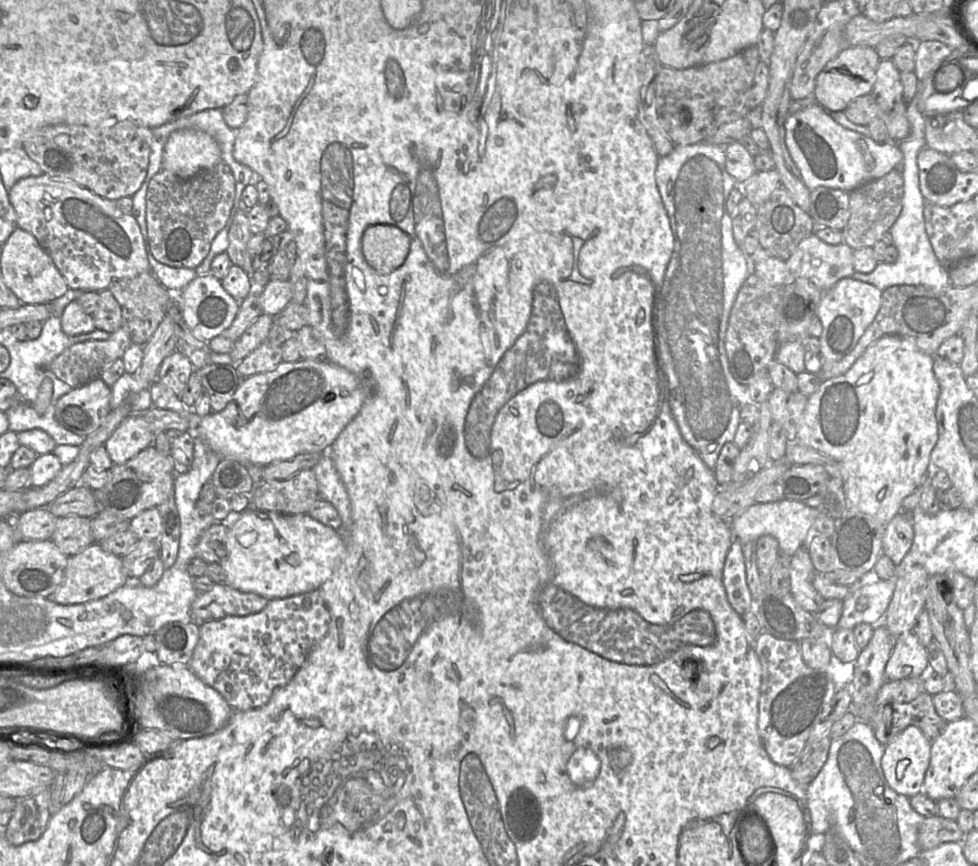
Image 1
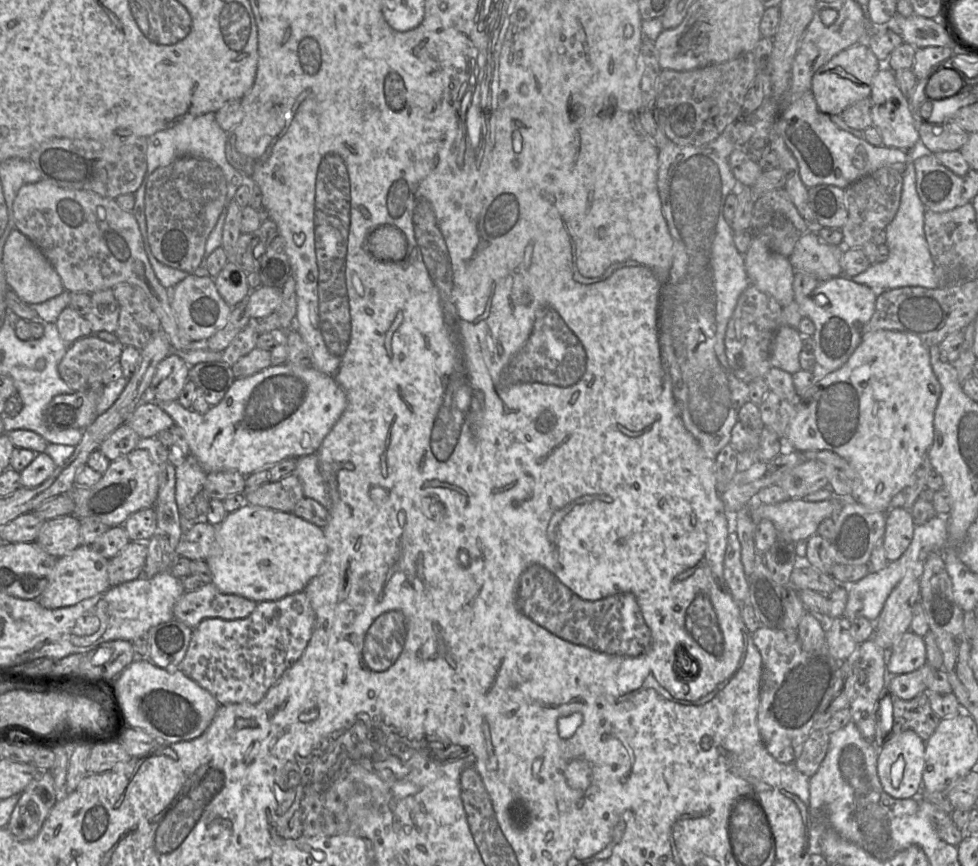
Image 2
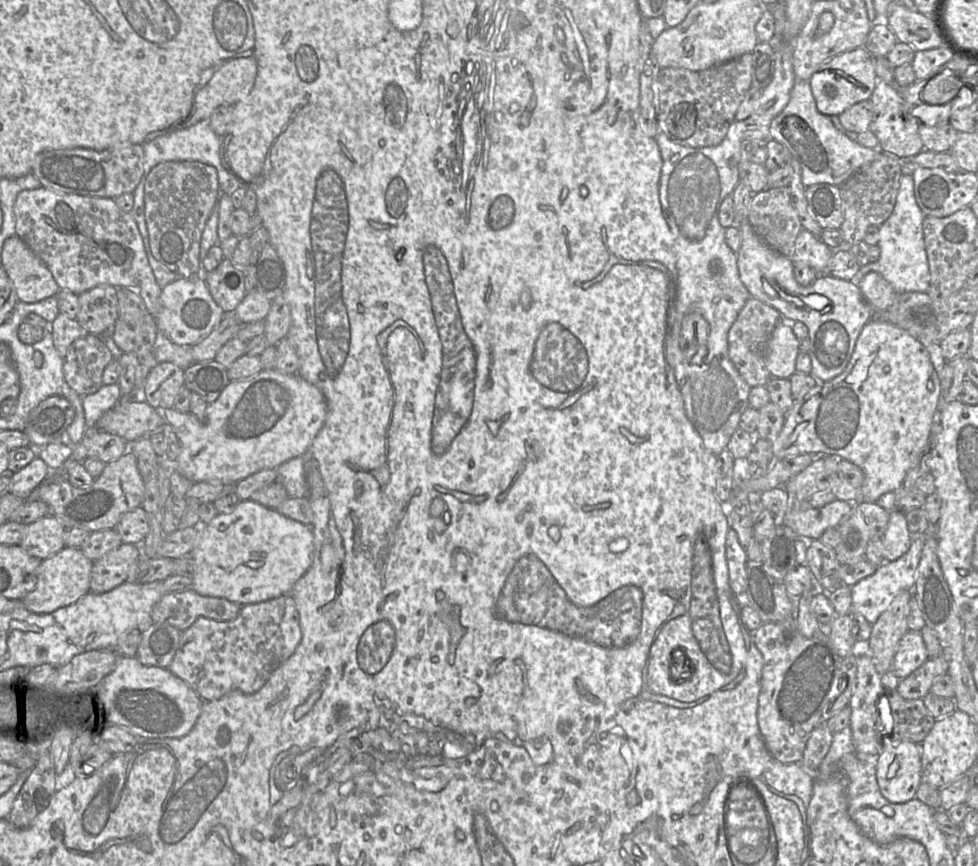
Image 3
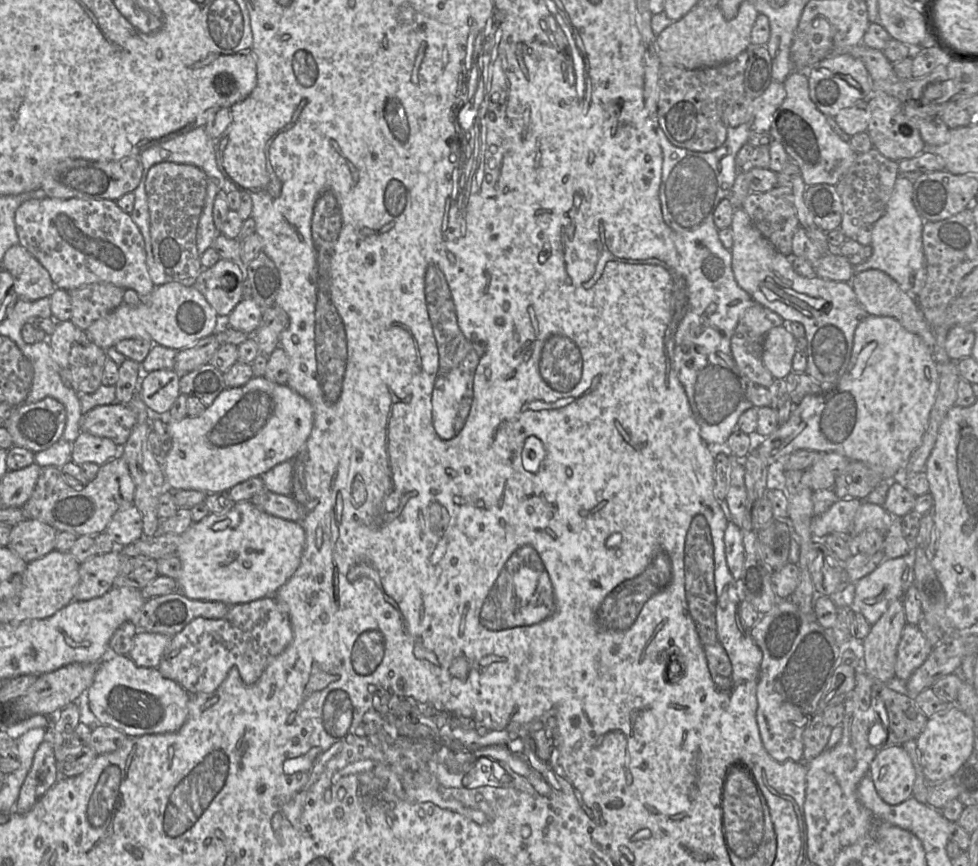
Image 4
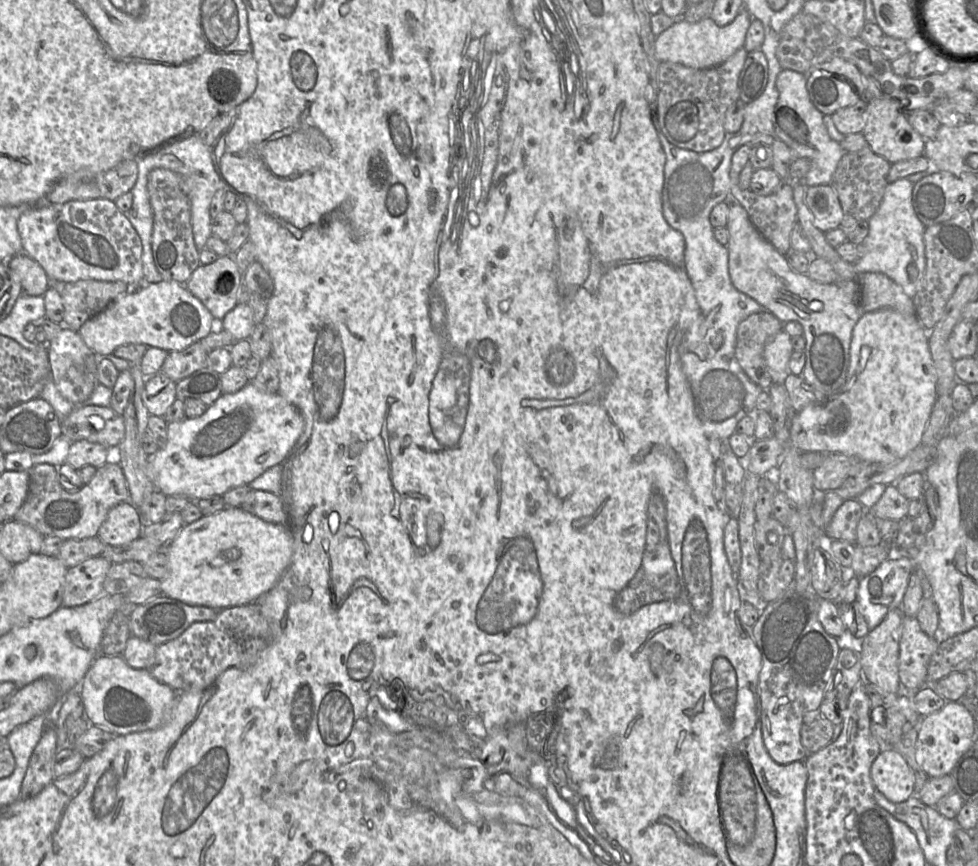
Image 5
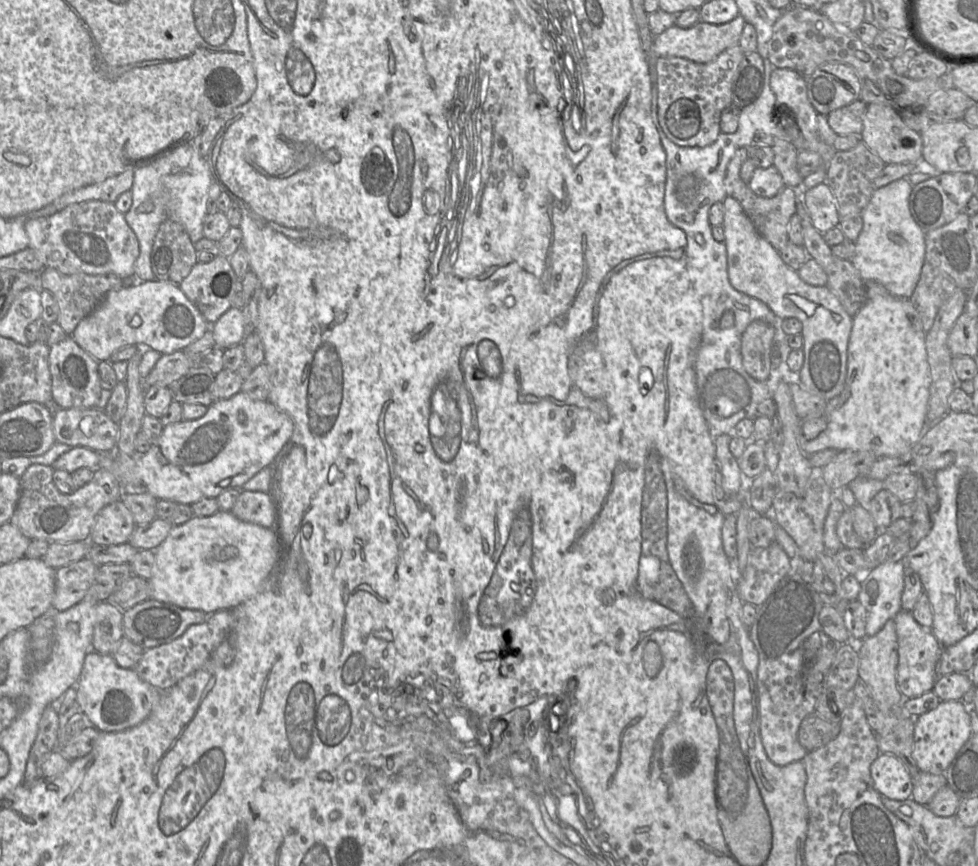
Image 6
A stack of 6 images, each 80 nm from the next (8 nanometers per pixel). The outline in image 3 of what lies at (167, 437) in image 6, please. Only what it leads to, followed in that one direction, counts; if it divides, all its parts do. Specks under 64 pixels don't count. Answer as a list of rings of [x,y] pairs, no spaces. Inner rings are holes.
[[[270,369],[261,370],[243,380],[230,381],[216,401],[208,404],[204,417],[197,417],[190,412],[181,413],[174,408],[159,413],[173,427],[181,446],[175,462],[171,463],[171,471],[179,472],[193,483],[219,480],[225,484],[236,484],[258,471],[276,469],[304,455],[324,425],[327,405],[322,392],[298,374],[283,374]]]

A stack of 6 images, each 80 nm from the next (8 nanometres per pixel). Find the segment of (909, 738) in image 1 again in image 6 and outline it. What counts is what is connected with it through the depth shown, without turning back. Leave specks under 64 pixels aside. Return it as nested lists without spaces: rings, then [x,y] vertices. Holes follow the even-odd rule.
[[[880,753],[870,766],[870,775],[881,797],[898,801],[911,798],[913,779],[895,755]]]

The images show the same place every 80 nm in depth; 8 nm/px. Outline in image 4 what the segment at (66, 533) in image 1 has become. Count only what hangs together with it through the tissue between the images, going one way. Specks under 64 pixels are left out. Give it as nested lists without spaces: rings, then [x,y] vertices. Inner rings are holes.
[[[26,519],[11,528],[8,548],[26,563],[55,550],[57,529],[37,519]]]

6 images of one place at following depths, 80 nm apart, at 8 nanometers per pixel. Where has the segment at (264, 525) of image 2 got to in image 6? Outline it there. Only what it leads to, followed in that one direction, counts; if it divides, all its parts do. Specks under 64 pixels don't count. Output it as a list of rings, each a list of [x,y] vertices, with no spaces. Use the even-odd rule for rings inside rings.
[[[218,510],[213,515],[194,516],[184,524],[174,525],[165,540],[154,549],[154,553],[156,563],[152,571],[152,576],[148,579],[150,584],[150,598],[170,603],[181,608],[201,610],[207,614],[212,614],[220,610],[231,610],[256,595],[271,576],[274,567],[281,557],[282,547],[275,528],[266,528],[254,523],[242,521],[236,518],[230,511]]]

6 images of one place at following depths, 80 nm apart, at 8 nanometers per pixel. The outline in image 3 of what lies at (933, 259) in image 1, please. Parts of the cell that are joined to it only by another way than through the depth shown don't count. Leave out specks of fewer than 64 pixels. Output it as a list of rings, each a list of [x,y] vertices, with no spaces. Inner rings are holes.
[[[902,175],[893,212],[879,226],[877,245],[880,248],[880,257],[876,262],[861,266],[850,281],[859,286],[866,274],[877,272],[892,285],[897,293],[926,292],[930,286],[930,271],[923,233],[925,217],[915,198],[913,176]]]

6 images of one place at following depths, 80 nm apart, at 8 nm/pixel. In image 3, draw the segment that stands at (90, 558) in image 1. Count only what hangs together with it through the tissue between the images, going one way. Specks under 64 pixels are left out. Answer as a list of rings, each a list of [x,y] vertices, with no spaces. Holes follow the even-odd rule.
[[[64,547],[56,554],[42,560],[37,573],[35,588],[21,601],[25,608],[36,614],[51,613],[58,608],[75,603],[90,592],[90,576],[93,561],[80,548]]]

